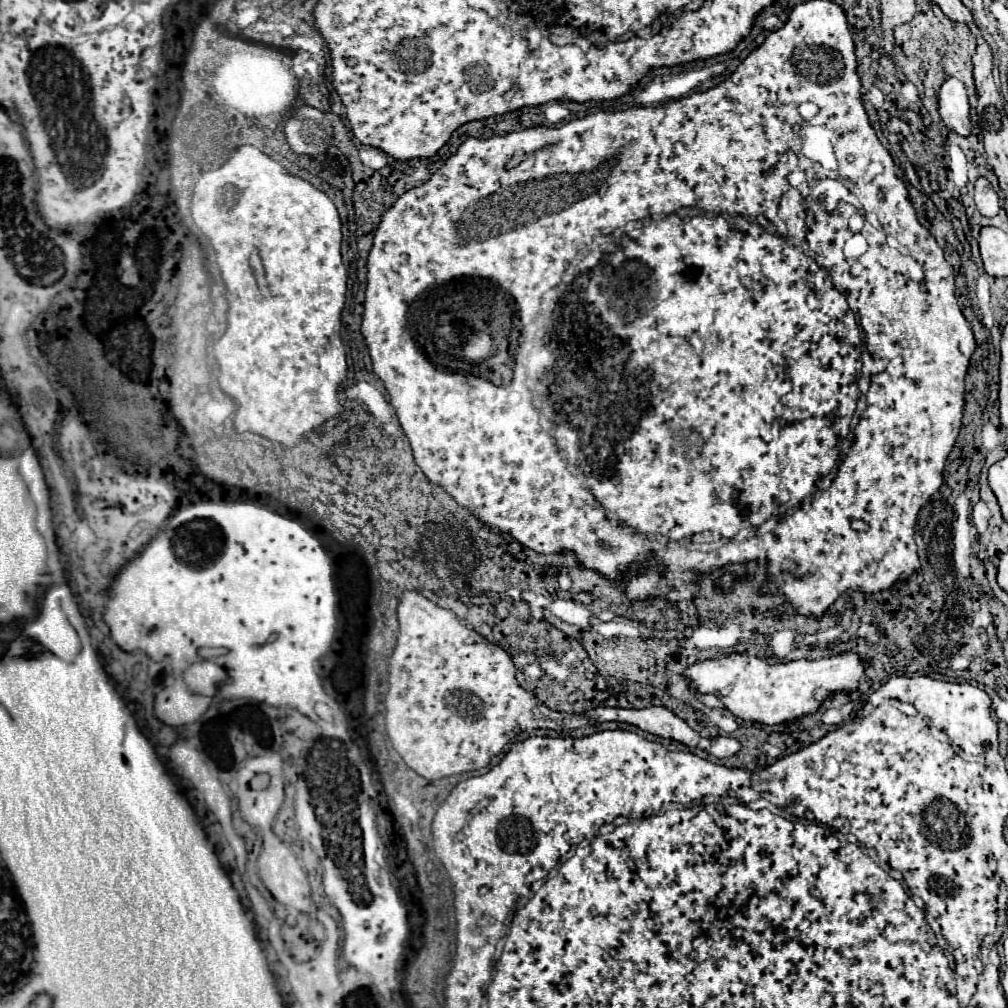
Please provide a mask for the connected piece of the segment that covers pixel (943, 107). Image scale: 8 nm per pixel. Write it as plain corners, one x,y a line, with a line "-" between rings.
948,78
938,94
938,112
946,126
960,136
970,136
970,104
968,90
958,78

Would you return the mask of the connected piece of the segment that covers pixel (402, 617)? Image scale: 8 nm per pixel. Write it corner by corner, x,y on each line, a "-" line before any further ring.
404,592
400,606
398,606
398,622
400,622
400,634
398,634
398,642
390,660
390,674
388,674
388,694
386,694
386,732
388,738
394,746
394,750
402,756
402,760
406,762
406,766
410,766
416,774
420,774
426,780
442,780
448,776
458,776
464,772
472,772
472,770
480,770
484,766
490,764
490,760
498,754
502,754
502,750
506,748
508,742
512,742
520,732
524,730
556,730
556,732
566,732
566,730
574,730
580,726
580,716
576,714
562,714
562,712
554,712
548,706
544,706
534,694
526,692
518,680
516,680
516,668
512,664
512,658
508,656
508,652
504,652
500,646
488,642
484,636
480,636
474,630
468,630
460,624
458,616
452,610
440,608
434,602
430,602
428,598
424,598
418,592

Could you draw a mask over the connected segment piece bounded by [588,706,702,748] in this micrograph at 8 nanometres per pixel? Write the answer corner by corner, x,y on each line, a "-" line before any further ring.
650,706
642,710
624,710
624,708
596,708
588,712
588,722
626,722
634,724
644,732
650,732
660,738
670,738
686,744
688,748
696,748
700,744
700,734
694,732
684,720
674,716
668,708

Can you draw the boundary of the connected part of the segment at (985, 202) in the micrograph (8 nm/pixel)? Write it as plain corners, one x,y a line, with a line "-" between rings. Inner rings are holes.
986,178
976,180
976,190
974,190
974,200
982,216
996,216
1000,212
1000,200
998,194
992,190
990,182

